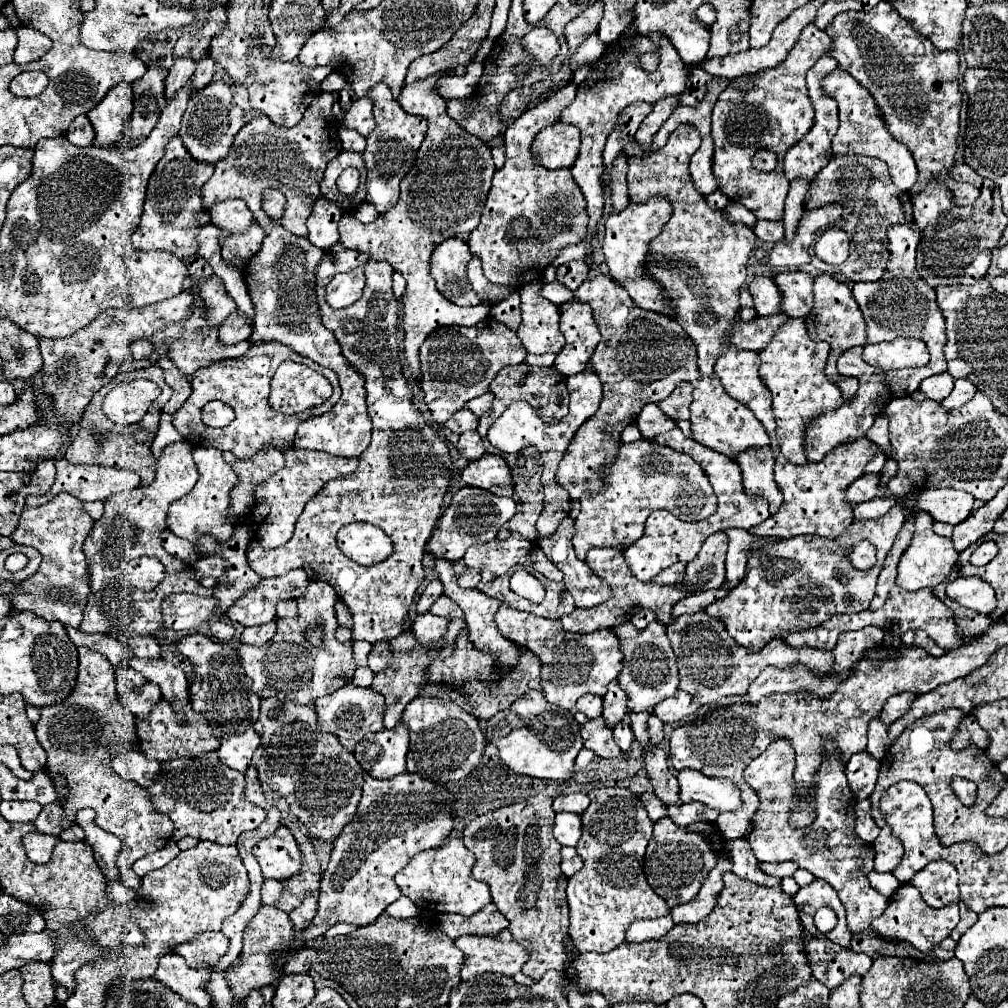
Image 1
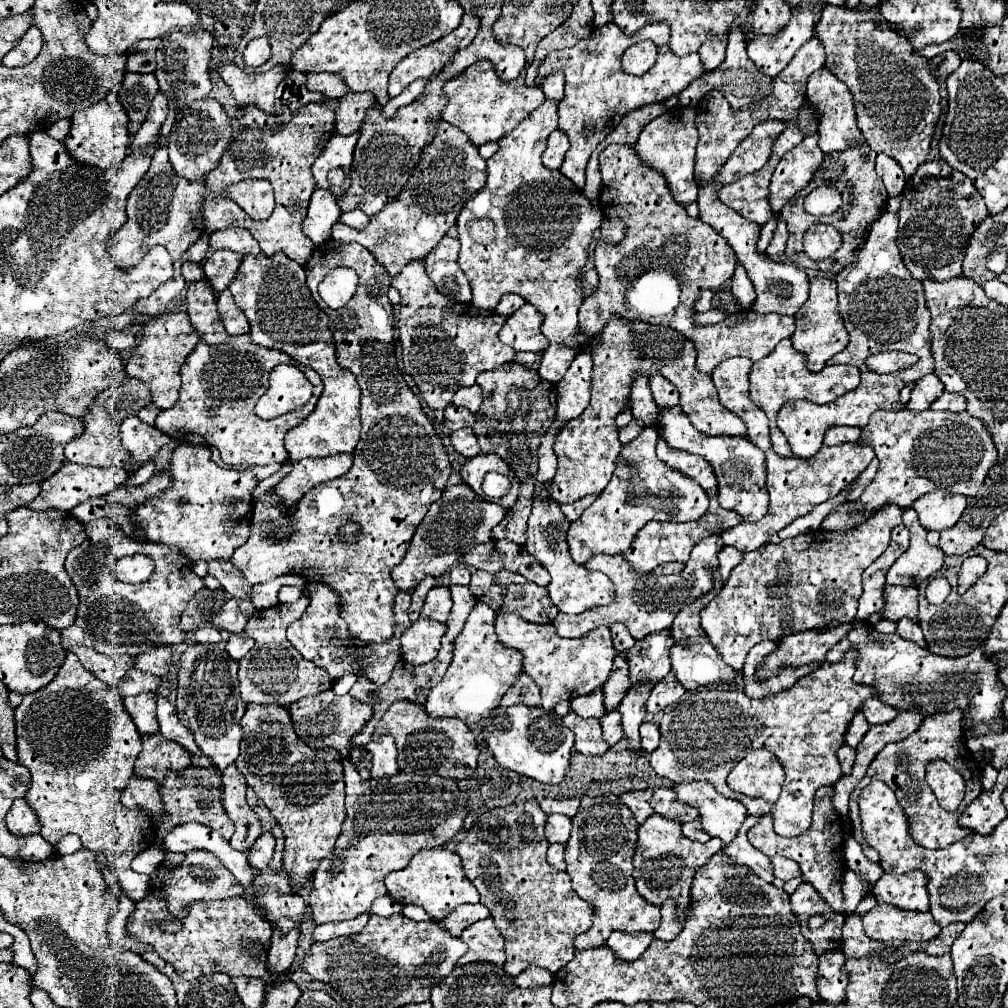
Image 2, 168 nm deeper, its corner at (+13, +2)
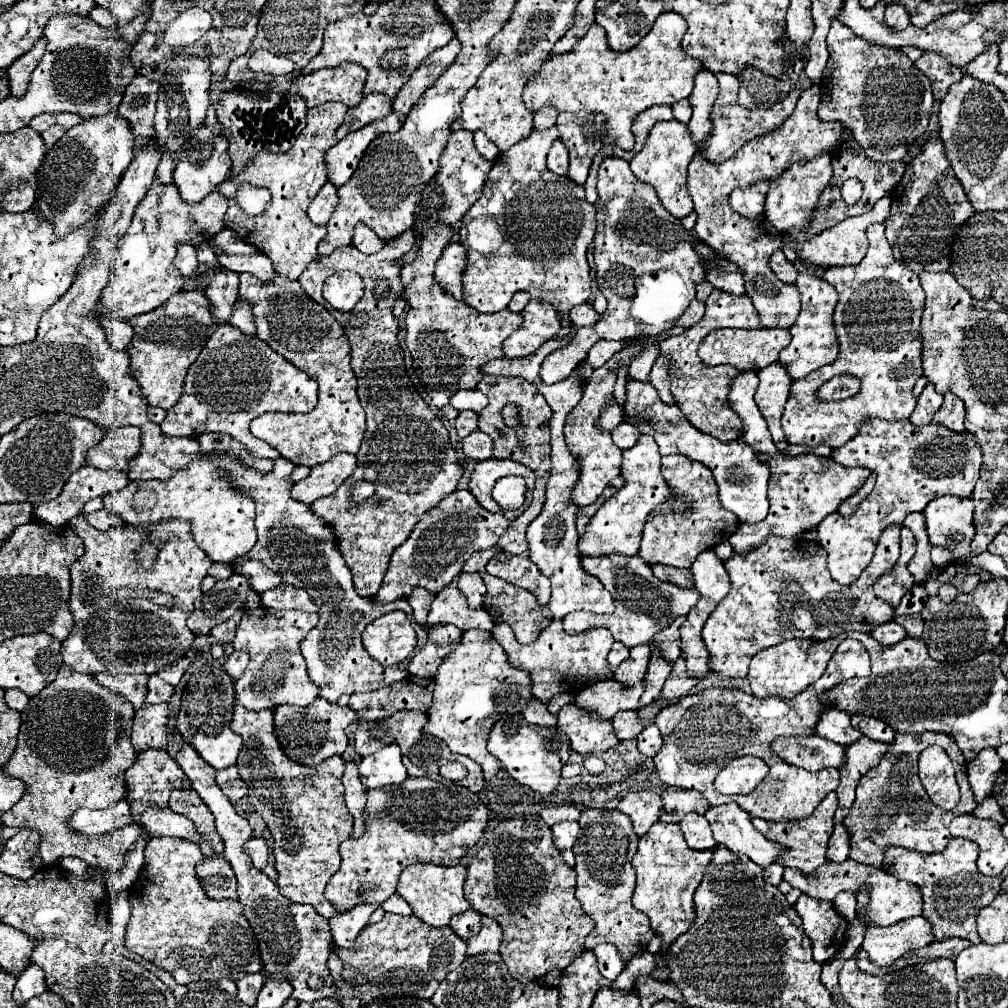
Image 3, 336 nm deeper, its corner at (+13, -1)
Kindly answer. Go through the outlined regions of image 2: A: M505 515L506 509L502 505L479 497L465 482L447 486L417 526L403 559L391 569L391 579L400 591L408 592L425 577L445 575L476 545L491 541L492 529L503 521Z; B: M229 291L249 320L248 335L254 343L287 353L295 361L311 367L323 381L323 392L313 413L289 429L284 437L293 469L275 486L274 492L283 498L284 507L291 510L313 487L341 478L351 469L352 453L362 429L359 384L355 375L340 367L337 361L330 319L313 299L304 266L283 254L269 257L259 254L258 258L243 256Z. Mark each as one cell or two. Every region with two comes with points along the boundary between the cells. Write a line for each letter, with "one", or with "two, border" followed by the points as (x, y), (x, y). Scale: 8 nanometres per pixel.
A: one
B: two, border (351, 453), (337, 452), (328, 456), (305, 457), (293, 462)

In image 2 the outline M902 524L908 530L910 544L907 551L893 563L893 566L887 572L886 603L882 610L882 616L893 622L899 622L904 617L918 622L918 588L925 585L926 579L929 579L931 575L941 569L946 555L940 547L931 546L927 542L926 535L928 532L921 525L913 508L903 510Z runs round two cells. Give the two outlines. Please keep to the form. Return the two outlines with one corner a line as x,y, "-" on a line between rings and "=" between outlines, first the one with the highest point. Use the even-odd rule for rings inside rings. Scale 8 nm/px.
913,508
903,510
902,524
908,530
910,544
907,551
889,568
886,583
887,586
919,588
925,585
926,579
941,569
946,555
940,547
931,546
927,542
928,532
=
885,586
886,603
882,616
893,622
899,622
904,617
918,622
918,588

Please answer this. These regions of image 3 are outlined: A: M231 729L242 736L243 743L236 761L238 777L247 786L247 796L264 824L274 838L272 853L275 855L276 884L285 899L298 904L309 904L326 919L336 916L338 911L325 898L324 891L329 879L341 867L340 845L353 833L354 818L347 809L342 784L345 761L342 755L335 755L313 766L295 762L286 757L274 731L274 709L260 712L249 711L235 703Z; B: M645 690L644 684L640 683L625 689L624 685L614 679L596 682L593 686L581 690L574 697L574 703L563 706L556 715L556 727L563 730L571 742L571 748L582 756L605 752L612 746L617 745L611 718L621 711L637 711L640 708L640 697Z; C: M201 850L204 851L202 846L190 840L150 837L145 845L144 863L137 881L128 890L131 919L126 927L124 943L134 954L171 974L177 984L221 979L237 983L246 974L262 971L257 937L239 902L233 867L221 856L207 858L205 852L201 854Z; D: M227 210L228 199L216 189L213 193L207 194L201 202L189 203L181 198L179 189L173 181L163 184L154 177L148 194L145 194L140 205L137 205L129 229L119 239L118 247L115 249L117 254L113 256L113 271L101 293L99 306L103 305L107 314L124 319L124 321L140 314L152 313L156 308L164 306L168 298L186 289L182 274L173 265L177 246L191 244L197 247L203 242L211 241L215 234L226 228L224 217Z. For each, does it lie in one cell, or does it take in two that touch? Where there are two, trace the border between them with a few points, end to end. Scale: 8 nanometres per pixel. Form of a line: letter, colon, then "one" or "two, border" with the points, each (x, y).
A: one
B: two, border (574, 704), (594, 716), (609, 720)
C: two, border (205, 856), (194, 867), (203, 891), (216, 900), (237, 899)
D: one

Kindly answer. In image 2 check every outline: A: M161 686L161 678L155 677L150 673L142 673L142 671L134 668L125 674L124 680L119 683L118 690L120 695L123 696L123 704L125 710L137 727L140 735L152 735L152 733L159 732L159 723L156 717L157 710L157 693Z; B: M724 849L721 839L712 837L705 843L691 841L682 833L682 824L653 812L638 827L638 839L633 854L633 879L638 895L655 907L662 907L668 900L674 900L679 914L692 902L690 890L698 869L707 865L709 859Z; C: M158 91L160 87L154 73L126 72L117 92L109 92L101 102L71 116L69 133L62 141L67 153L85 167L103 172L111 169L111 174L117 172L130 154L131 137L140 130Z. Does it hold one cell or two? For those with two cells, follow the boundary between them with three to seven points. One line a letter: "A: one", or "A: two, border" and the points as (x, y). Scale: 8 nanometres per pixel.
A: two, border (156, 693), (139, 693), (123, 698)
B: one
C: two, border (116, 92), (115, 95), (128, 116), (127, 130), (131, 136)

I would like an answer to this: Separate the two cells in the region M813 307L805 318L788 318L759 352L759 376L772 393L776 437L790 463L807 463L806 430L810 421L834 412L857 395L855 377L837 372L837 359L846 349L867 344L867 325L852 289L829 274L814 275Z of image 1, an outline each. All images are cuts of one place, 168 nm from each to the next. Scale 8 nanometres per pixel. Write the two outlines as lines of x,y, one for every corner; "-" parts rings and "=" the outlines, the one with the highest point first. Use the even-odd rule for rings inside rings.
816,273
814,278
814,304
809,315
805,317
808,335
813,341
825,341
829,344
829,357
825,366
826,378
838,386
844,402
852,401
857,395
859,382
855,377
841,375
837,372
837,359
846,349
863,347
867,344
867,325
858,302
854,300
852,289
846,283
836,280
829,274
=
805,318
785,320
759,352
759,376
772,393
777,441
790,463
807,463
805,437
810,421
844,405
840,389
826,378
828,357
829,344
810,339

